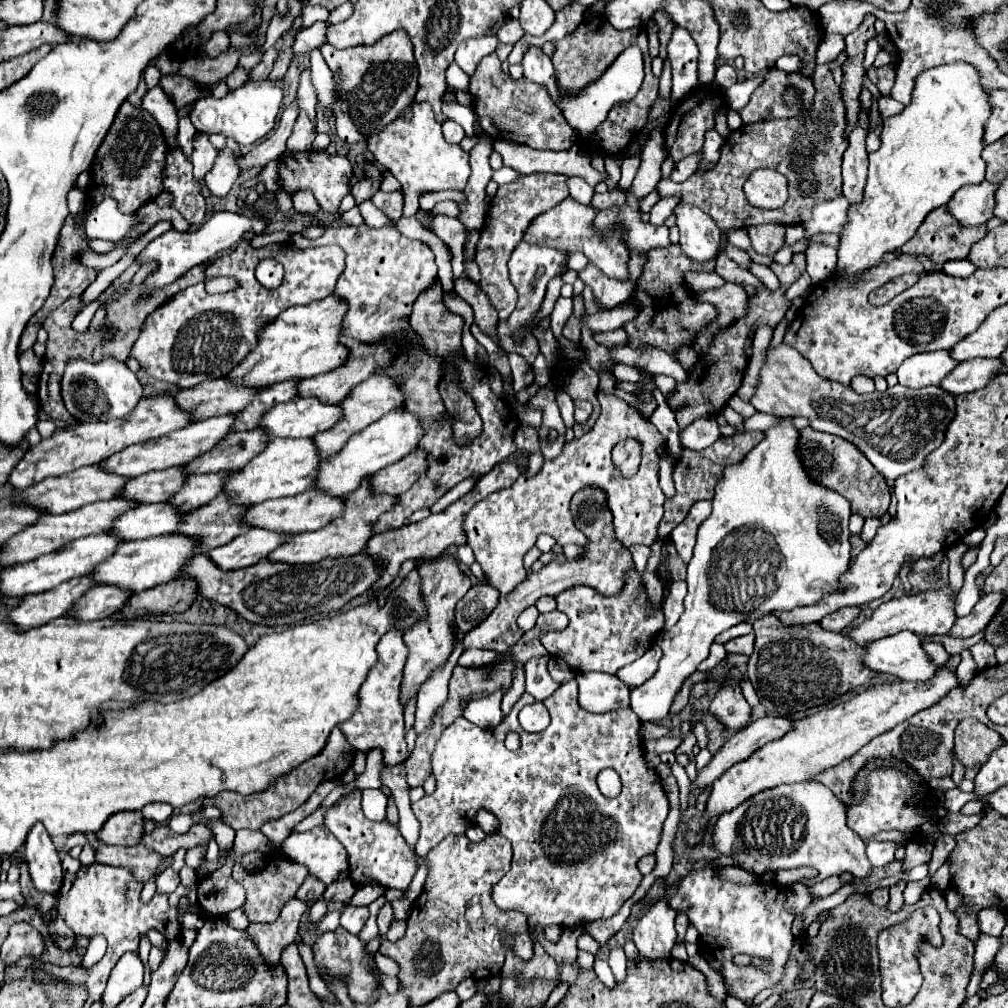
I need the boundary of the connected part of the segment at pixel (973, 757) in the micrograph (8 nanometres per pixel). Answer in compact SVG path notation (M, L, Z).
M964 718L956 728L954 742L956 756L964 768L984 764L996 748L1006 744L998 732L982 724L978 718Z

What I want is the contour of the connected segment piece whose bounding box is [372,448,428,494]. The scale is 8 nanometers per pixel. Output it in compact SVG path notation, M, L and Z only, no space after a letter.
M418 448L398 464L392 464L390 468L376 472L372 476L372 488L374 492L402 494L426 472L428 472L428 452Z

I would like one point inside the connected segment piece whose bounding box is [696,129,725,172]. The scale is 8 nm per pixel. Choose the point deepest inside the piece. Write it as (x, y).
(713, 143)

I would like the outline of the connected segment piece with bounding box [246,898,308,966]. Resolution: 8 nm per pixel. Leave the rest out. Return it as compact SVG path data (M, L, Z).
M294 898L290 904L282 908L282 916L278 916L272 924L250 924L246 928L248 936L256 944L262 960L268 966L276 966L280 960L280 952L286 944L292 944L298 932L298 924L306 912L306 902Z

